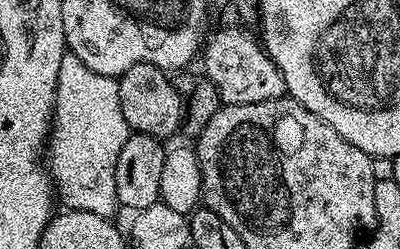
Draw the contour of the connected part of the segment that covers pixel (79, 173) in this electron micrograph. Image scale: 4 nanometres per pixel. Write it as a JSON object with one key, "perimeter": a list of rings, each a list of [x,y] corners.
{"perimeter":[[[69,51],[62,57],[60,63],[60,75],[58,76],[58,86],[54,92],[54,115],[52,118],[52,128],[48,138],[48,172],[50,180],[56,190],[57,196],[60,198],[61,204],[66,209],[75,209],[76,211],[88,211],[95,213],[101,217],[113,218],[114,212],[119,212],[118,196],[116,195],[116,159],[120,159],[120,147],[124,147],[124,143],[130,138],[132,130],[128,127],[128,123],[124,119],[124,111],[120,111],[120,91],[115,78],[108,75],[102,75],[96,71],[92,71],[92,67],[86,67],[80,59],[76,59],[76,55]]]}

